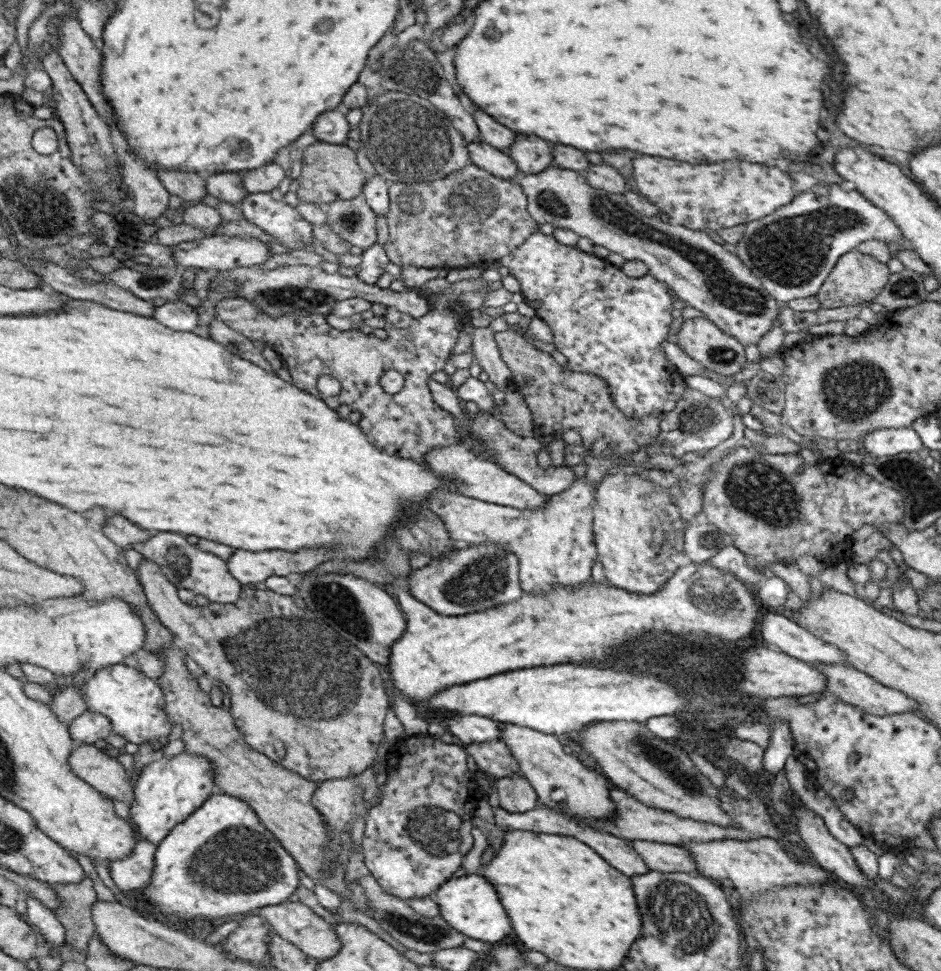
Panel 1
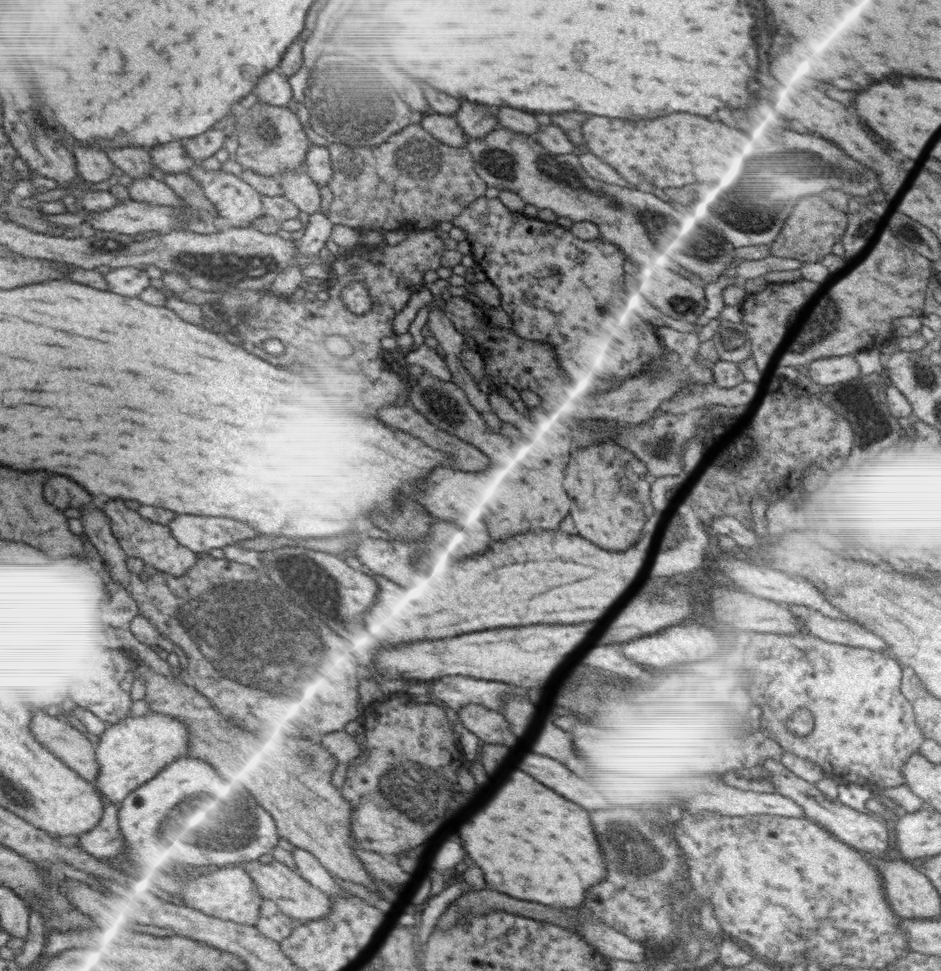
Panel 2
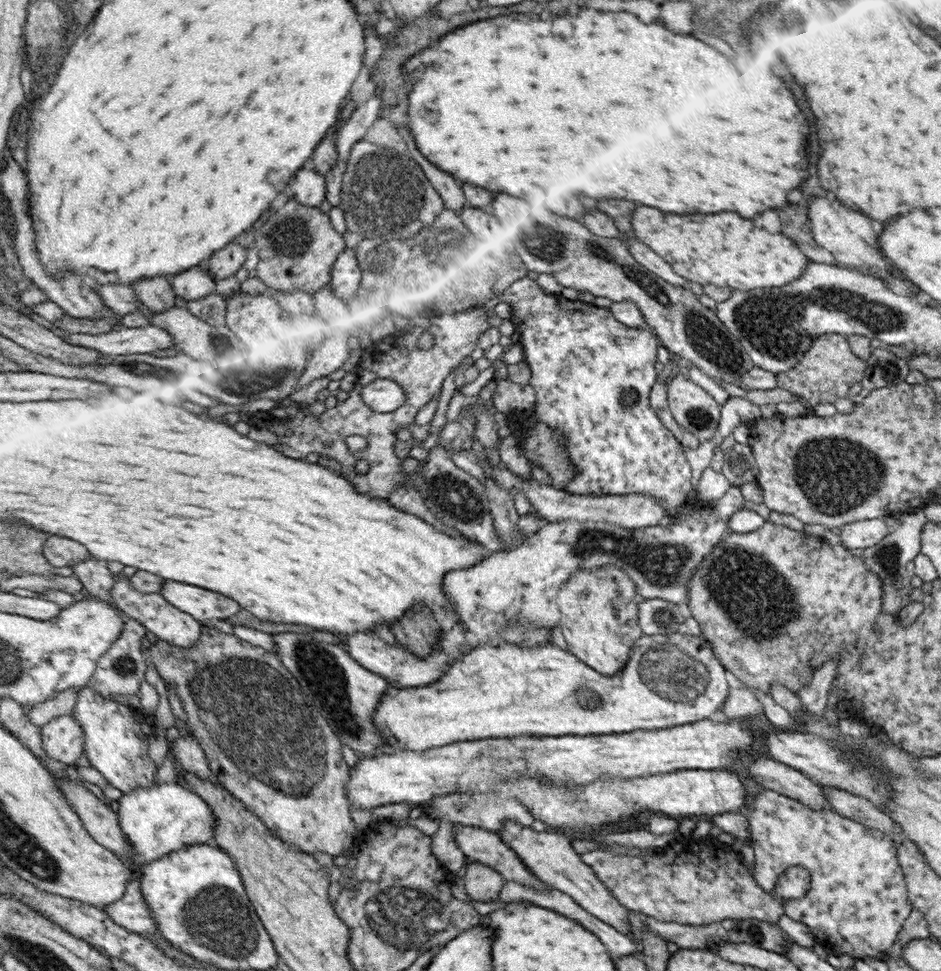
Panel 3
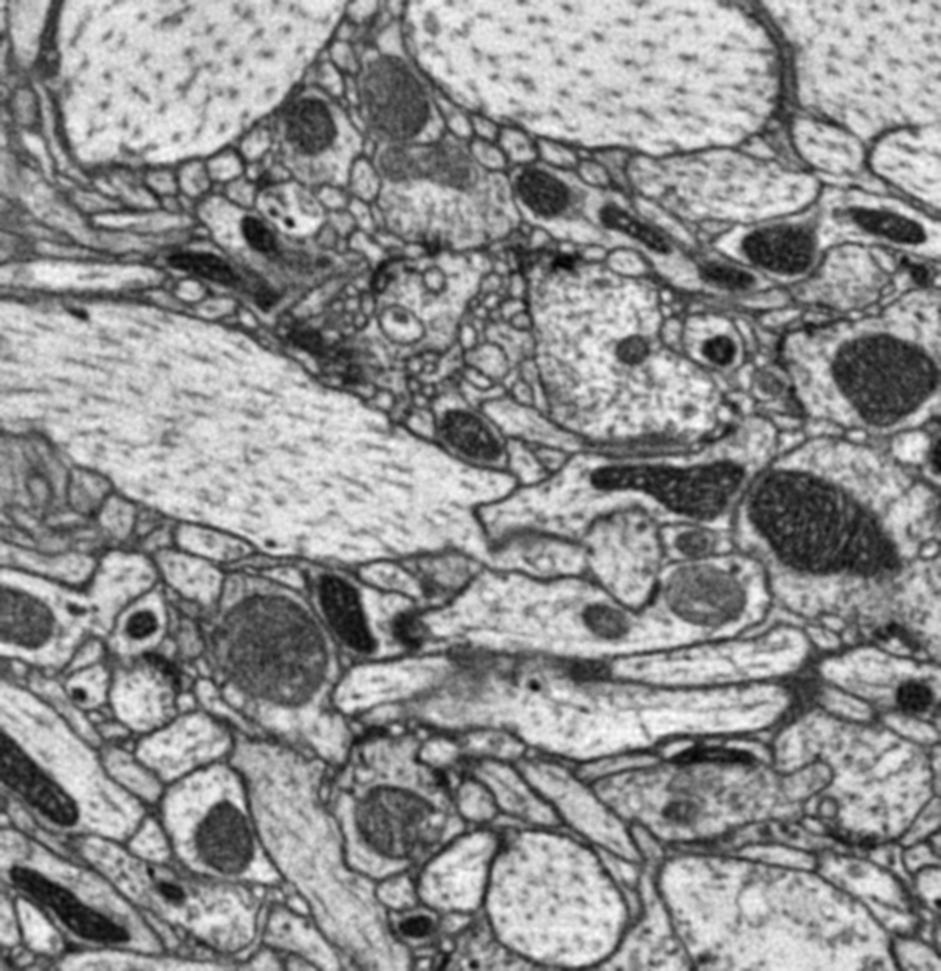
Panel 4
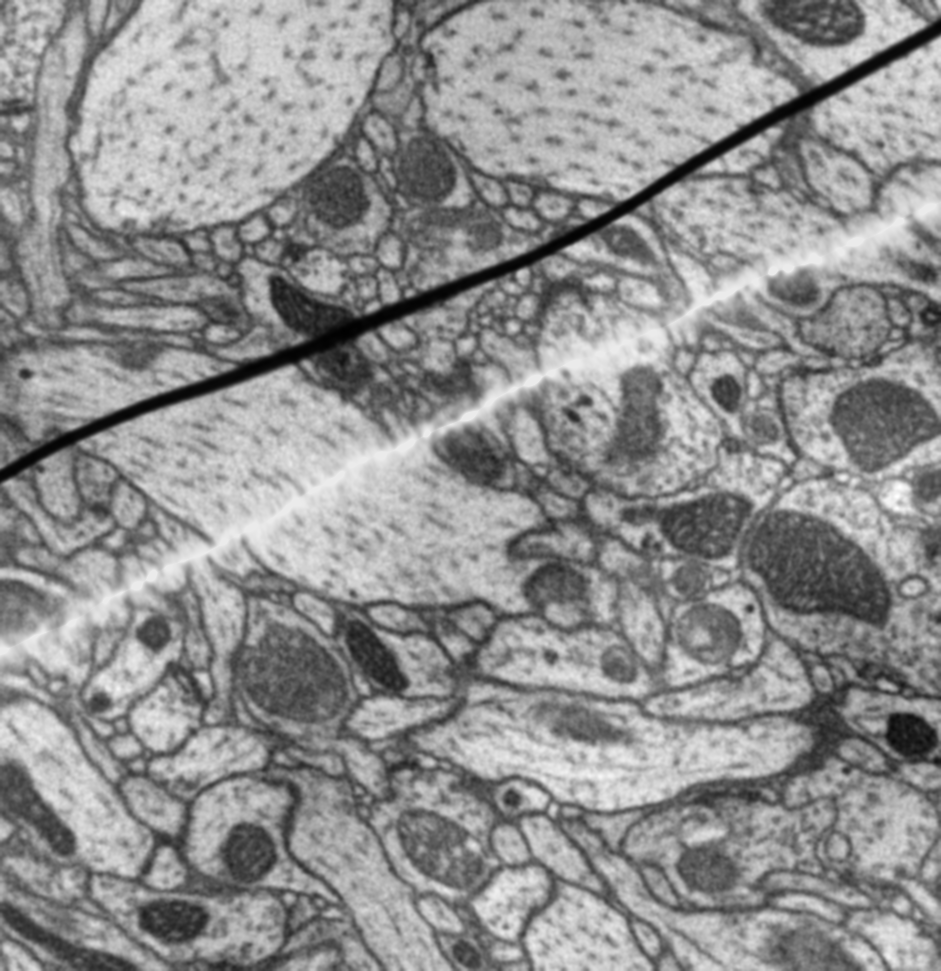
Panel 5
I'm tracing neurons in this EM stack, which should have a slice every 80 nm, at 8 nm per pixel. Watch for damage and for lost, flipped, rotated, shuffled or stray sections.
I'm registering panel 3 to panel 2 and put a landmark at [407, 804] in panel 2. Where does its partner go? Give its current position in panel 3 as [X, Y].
[393, 929]

